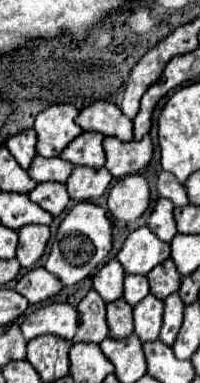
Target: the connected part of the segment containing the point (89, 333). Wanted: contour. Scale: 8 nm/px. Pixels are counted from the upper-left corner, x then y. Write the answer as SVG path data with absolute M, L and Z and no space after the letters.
M90 289L88 295L78 303L78 333L74 335L72 343L86 341L86 343L102 343L108 337L108 325L106 325L106 303L102 297Z

